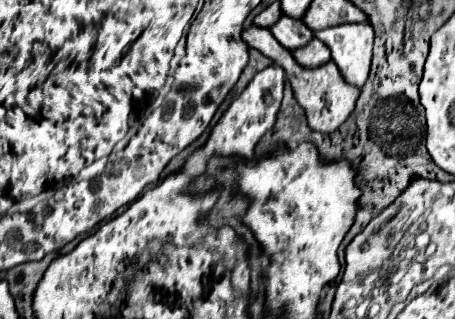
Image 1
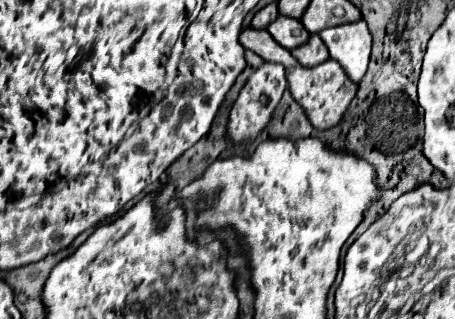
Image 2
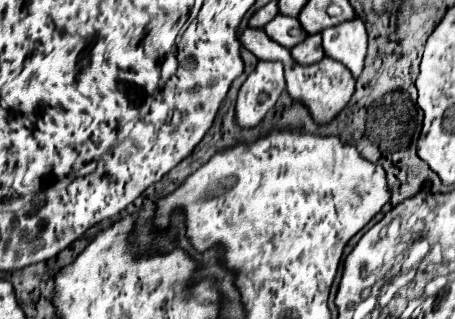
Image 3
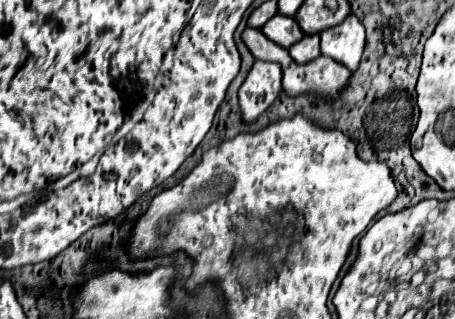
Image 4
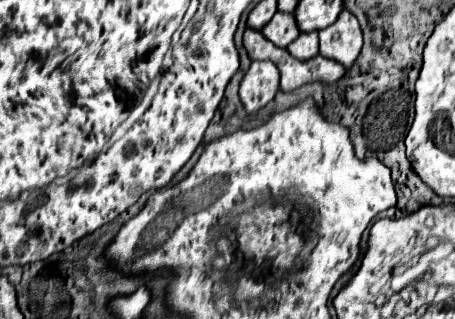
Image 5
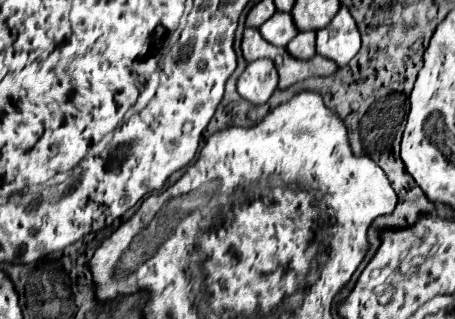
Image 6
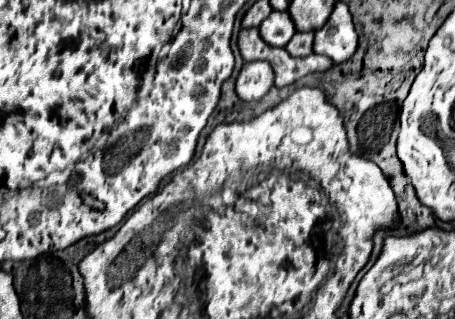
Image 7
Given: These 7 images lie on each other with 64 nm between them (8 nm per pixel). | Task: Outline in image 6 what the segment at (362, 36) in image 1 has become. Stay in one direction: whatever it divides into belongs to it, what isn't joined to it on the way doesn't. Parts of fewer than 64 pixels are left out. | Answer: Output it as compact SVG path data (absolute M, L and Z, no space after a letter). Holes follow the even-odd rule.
M342 6L334 20L316 34L316 52L334 60L338 66L346 66L360 50L360 32L346 6Z

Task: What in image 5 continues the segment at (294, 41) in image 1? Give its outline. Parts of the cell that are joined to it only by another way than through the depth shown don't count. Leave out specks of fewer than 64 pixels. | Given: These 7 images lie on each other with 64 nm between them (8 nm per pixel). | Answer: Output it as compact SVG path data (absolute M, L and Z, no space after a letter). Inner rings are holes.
M276 12L272 16L272 20L262 28L262 34L274 42L276 46L280 48L286 48L288 44L292 44L298 36L300 36L300 30L296 26L296 20L292 14L282 14L282 12Z

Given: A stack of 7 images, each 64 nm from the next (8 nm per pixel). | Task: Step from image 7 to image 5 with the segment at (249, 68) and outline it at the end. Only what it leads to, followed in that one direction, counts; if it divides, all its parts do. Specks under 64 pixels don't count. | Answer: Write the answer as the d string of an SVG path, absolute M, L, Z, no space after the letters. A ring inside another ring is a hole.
M252 62L240 82L240 100L248 114L262 110L280 90L280 72L272 62Z

